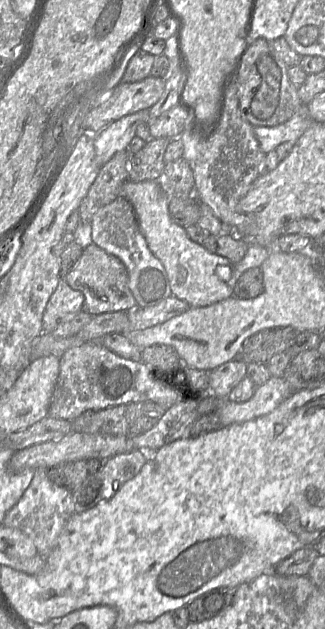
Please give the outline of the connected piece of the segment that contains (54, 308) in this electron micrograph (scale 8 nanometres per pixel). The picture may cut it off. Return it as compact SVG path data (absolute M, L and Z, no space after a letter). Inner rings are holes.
M60 277L56 290L51 295L44 314L43 332L52 333L67 315L74 315L83 308L84 294L73 289L65 277Z

